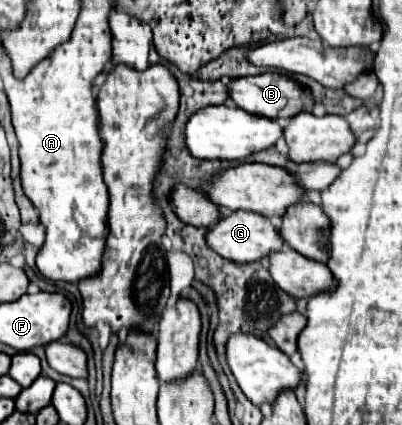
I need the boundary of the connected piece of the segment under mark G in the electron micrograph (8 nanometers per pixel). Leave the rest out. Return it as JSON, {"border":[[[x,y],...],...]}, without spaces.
{"border":[[[245,210],[229,212],[217,224],[213,224],[207,232],[207,242],[213,250],[217,250],[217,254],[221,254],[223,258],[229,258],[233,262],[239,262],[239,264],[259,262],[265,256],[269,256],[271,252],[283,250],[283,246],[285,246],[285,240],[281,238],[279,228],[271,220],[267,220],[261,214],[245,212]]]}

